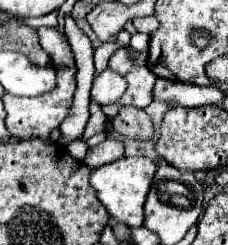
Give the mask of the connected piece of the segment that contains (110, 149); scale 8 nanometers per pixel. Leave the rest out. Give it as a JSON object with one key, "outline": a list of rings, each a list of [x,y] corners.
{"outline":[[[106,138],[104,142],[100,142],[98,146],[92,146],[92,148],[88,148],[88,154],[86,154],[86,158],[82,160],[88,168],[100,168],[102,164],[110,164],[110,162],[114,162],[114,160],[118,160],[118,158],[122,158],[124,156],[124,146],[122,146],[122,142],[120,140],[110,140],[110,138]]]}

